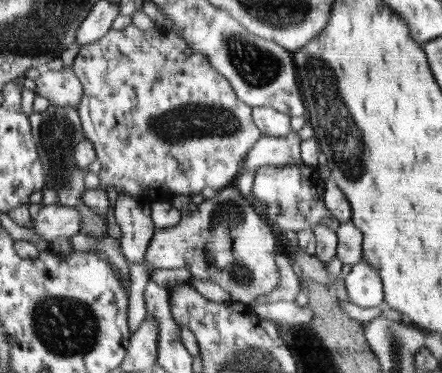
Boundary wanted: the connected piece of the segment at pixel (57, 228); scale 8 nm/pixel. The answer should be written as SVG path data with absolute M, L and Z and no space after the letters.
M58 203L44 205L30 225L40 238L52 242L59 237L71 237L80 232L80 213L66 205Z

